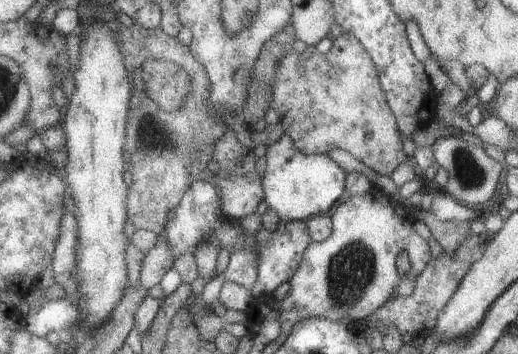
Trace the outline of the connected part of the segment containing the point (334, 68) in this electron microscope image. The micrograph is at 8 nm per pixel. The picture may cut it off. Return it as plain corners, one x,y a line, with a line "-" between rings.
342,31
341,36
332,38
332,46
325,54
308,54
293,49
285,54
275,70
269,107
279,115
284,134
305,155
327,155
332,149
341,149
370,170
385,176
390,176
399,164
408,163
408,157
402,151
401,135
380,88
375,66
357,38
349,32

